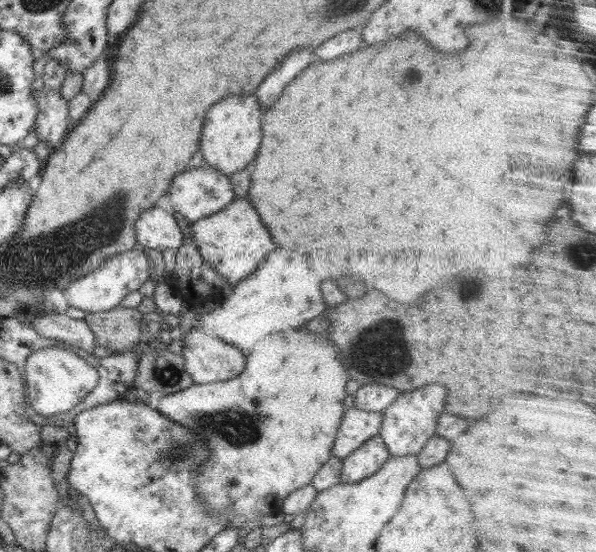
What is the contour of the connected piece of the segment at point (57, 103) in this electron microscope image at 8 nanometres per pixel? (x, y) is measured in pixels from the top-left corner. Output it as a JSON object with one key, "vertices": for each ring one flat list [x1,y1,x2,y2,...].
{"vertices":[[40,89,35,91,40,114,36,118,34,131,38,142,43,141,52,151,65,140,65,135,74,125,68,114,68,99,62,97,60,89]]}

